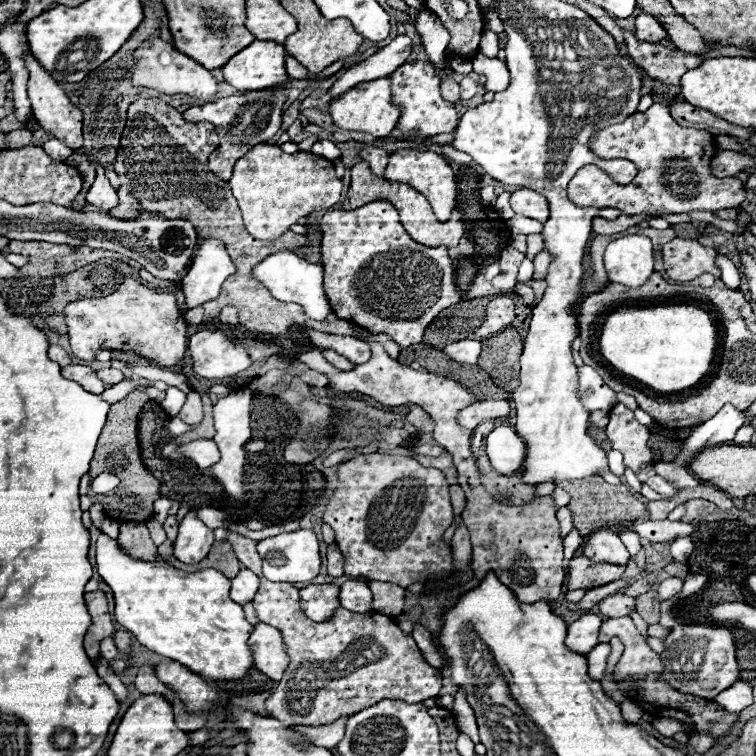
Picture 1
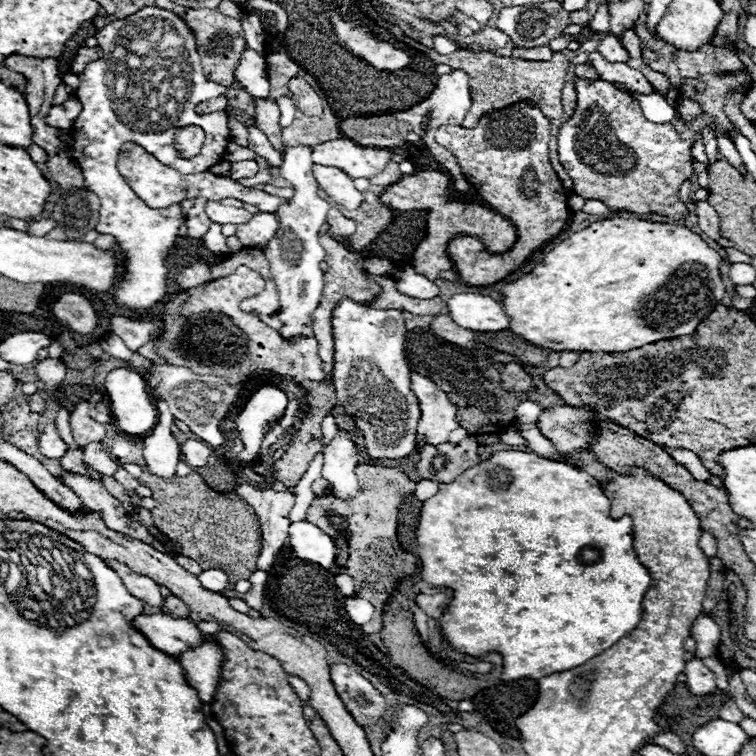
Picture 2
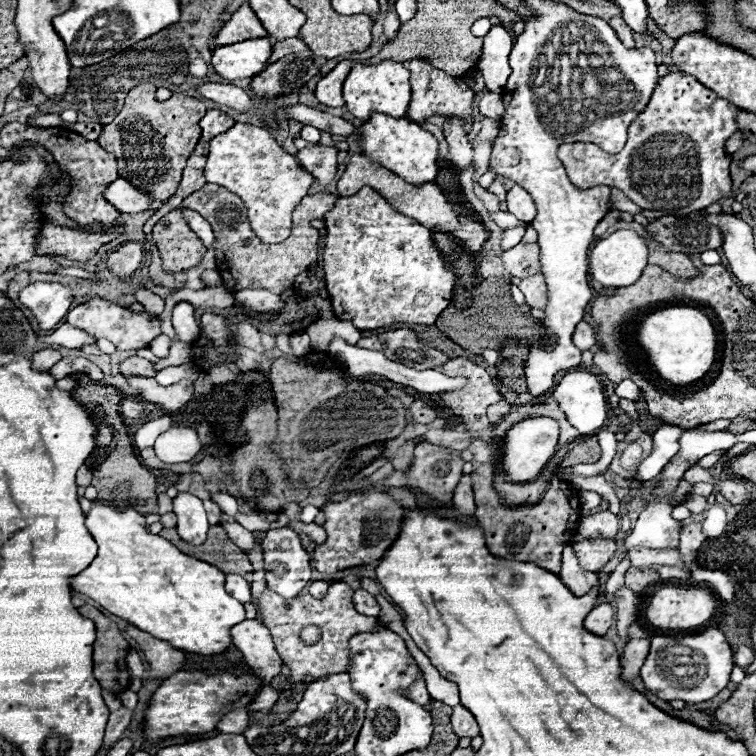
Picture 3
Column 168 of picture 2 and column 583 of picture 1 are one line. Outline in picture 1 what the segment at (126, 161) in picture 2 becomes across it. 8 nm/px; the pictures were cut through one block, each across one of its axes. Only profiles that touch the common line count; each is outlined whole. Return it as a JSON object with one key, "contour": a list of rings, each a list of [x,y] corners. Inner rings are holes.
{"contour":[[[652,104],[646,112],[636,112],[620,124],[594,132],[588,144],[600,158],[624,158],[634,162],[638,174],[630,184],[620,186],[594,164],[580,168],[568,184],[568,198],[578,206],[618,208],[624,214],[640,214],[644,210],[686,214],[694,210],[716,212],[738,208],[746,200],[746,188],[736,176],[720,180],[710,174],[710,160],[716,154],[714,136],[698,128],[676,124],[666,104]]]}

